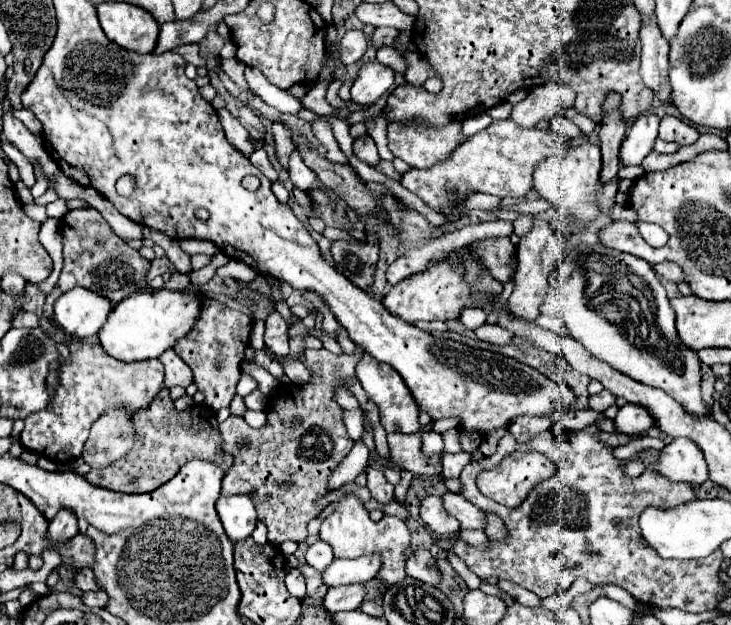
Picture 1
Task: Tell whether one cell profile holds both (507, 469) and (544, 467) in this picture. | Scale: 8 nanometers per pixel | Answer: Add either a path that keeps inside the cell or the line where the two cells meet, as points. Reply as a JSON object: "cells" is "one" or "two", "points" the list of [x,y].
{"cells":"one","points":[[525,470]]}

